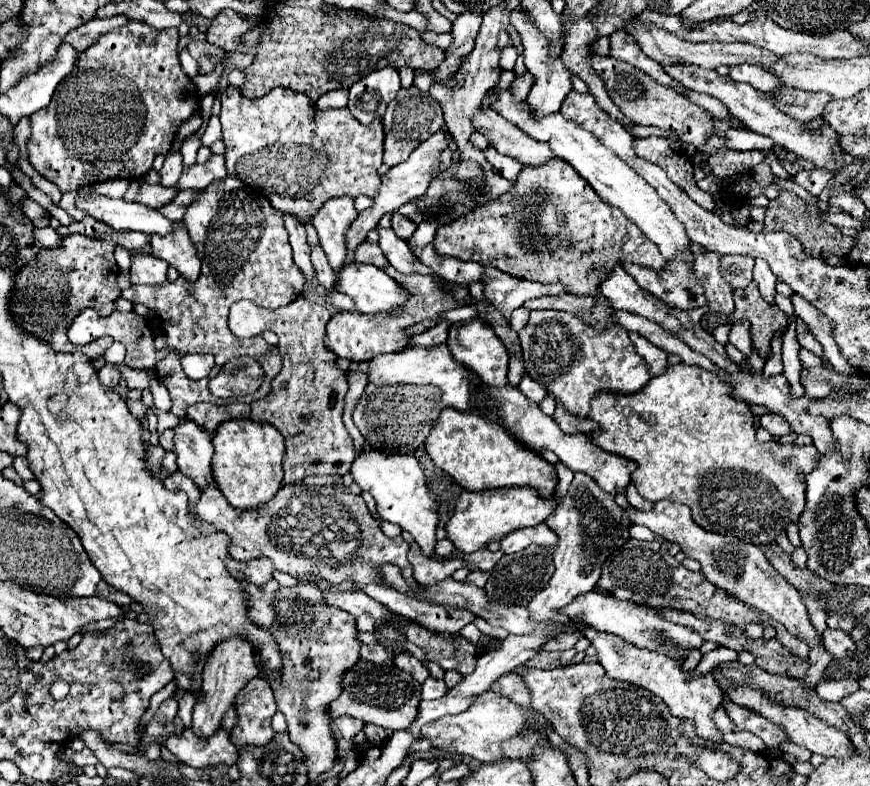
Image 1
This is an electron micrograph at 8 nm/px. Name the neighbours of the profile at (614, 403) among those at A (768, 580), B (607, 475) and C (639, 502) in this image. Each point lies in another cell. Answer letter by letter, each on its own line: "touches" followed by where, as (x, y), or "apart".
A: touches (706, 528)
B: touches (615, 454)
C: touches (641, 494)

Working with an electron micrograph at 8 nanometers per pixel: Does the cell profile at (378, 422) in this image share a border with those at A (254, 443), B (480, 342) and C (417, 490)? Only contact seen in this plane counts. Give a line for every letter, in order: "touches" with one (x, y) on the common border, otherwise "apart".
A: apart
B: touches (454, 358)
C: touches (389, 453)

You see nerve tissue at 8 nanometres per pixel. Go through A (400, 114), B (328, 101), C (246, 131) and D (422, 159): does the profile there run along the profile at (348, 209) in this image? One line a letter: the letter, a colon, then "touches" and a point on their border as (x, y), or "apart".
A: apart
B: apart
C: touches (331, 199)
D: touches (348, 230)

